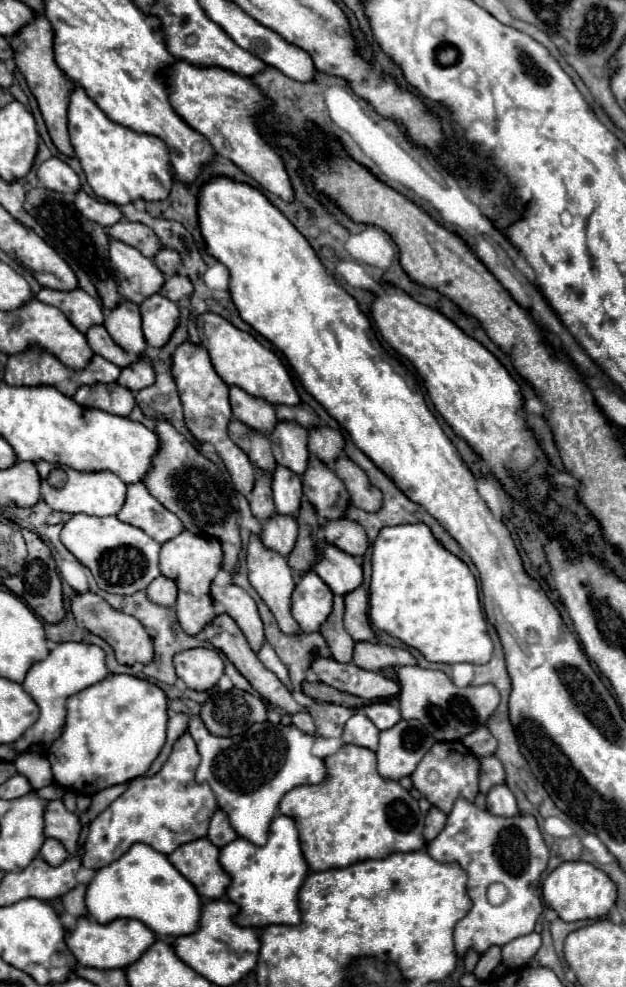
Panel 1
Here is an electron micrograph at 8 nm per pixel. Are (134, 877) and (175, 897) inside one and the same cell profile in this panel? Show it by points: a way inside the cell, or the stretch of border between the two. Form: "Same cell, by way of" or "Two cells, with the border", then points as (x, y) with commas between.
Same cell, by way of (169, 897)

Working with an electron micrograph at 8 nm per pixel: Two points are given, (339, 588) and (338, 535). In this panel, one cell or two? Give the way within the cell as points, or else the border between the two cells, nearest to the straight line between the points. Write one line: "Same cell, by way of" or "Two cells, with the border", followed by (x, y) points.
Two cells, with the border (321, 539), (328, 541), (329, 543), (332, 543), (332, 546), (339, 547), (341, 551), (345, 551), (345, 553), (348, 553), (349, 555), (361, 557)

